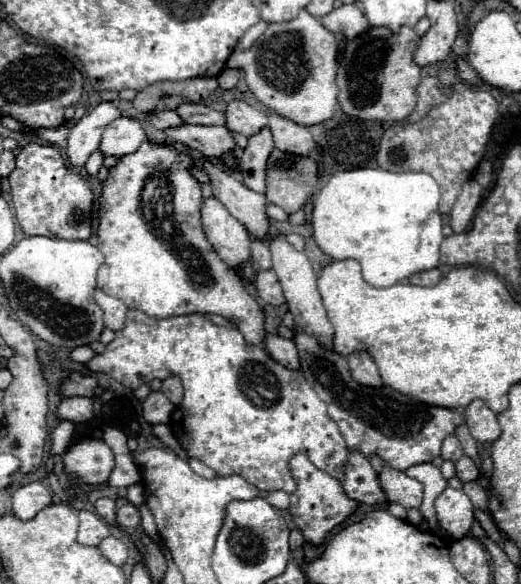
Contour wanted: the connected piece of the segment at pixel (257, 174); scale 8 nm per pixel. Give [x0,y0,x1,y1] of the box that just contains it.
[241,127,273,193]

